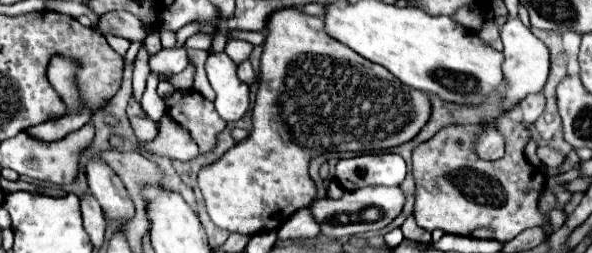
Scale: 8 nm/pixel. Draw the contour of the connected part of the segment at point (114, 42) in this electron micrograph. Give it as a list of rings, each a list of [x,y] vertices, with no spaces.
[[[105,36],[105,38],[107,38],[107,42],[109,42],[109,46],[111,46],[119,56],[125,56],[127,48],[131,46],[131,42],[127,42],[127,40],[123,40],[123,38],[117,38],[117,36]]]

